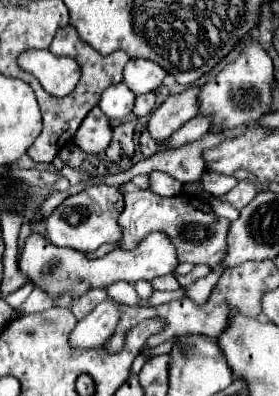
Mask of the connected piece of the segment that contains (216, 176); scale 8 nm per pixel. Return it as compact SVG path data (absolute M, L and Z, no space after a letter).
M205 171L201 182L203 189L217 197L228 193L237 184L233 176L226 176L215 172Z

